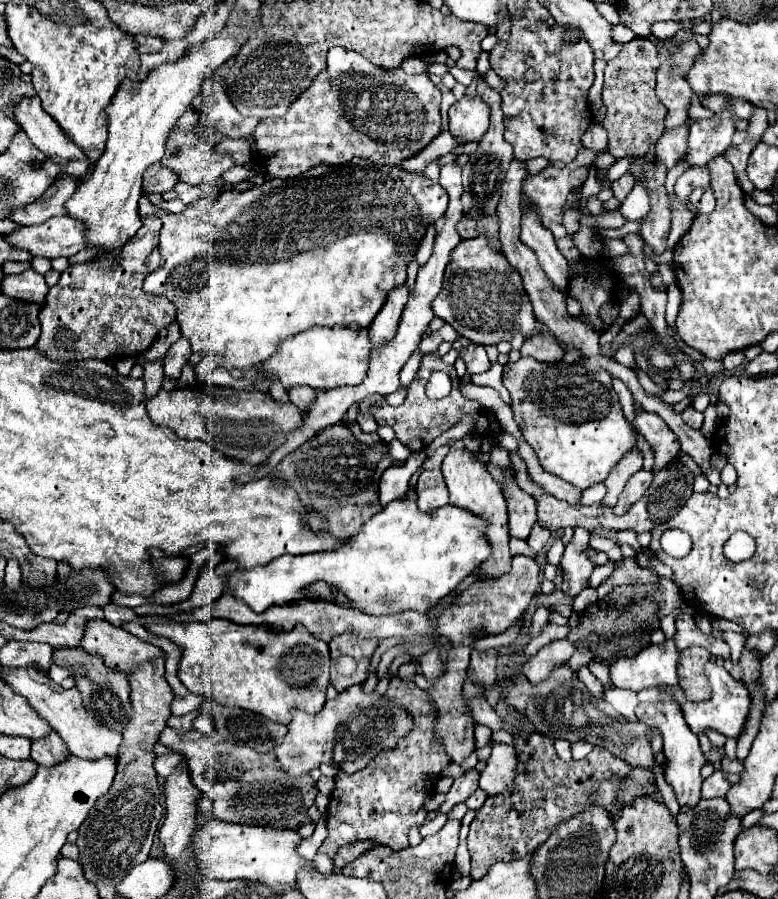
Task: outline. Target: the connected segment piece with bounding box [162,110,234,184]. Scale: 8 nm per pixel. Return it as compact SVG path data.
M188 110L176 124L176 128L172 130L172 134L168 136L166 142L166 154L162 164L166 168L170 168L172 172L176 172L180 176L182 182L186 184L212 184L218 182L218 178L234 166L234 162L228 156L218 156L216 150L212 146L208 146L204 140L194 136L194 126L198 124L198 118L194 114L194 110Z

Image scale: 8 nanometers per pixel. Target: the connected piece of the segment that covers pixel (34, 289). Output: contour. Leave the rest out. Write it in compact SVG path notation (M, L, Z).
M32 268L24 270L22 274L4 276L4 280L2 280L4 294L8 294L16 300L24 300L24 302L36 302L40 306L44 304L48 290L50 290L50 286L46 284L44 276Z

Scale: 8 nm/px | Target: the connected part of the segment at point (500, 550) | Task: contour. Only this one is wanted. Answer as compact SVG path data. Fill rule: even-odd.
M456 448L450 450L442 462L442 472L444 472L444 480L448 484L448 492L450 492L450 504L460 506L484 520L488 520L488 540L492 544L492 556L480 566L482 572L486 572L488 578L492 576L500 576L504 572L510 570L510 550L508 550L508 508L506 508L506 500L502 496L502 488L500 484L492 478L492 474L486 470L486 464L482 460L478 460L474 454L470 454L466 448Z

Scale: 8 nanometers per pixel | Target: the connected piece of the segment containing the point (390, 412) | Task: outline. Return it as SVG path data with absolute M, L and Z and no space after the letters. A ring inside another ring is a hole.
M424 354L424 356L422 356L422 368L418 370L416 378L414 378L412 384L408 386L408 396L406 396L406 400L404 400L402 406L394 408L394 406L390 406L382 396L370 396L370 398L368 398L368 404L364 402L362 408L364 408L364 406L370 408L370 414L374 416L374 420L376 420L378 424L390 426L390 428L396 432L396 438L398 438L402 444L406 444L412 452L424 450L436 436L440 436L444 430L448 430L452 424L456 424L464 414L476 414L476 428L474 428L474 434L476 434L476 436L492 440L492 438L500 432L498 420L496 420L488 410L484 410L482 404L478 404L476 400L468 400L468 398L462 396L462 392L460 392L460 378L456 376L454 366L446 366L446 364L440 360L438 354ZM434 370L444 370L444 372L450 374L450 378L452 378L452 392L450 392L446 398L442 398L442 400L430 400L430 398L426 396L426 392L424 392L424 390L426 390L426 382L428 382L428 378L430 378L430 374L432 374ZM374 404L378 404L376 410L372 410Z

